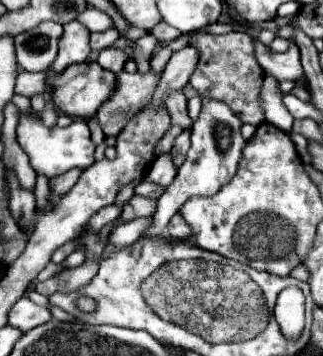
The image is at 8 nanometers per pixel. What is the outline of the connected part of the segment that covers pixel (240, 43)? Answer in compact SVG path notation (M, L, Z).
M234 31L226 35L194 33L190 45L198 49L198 65L190 77L190 85L198 91L200 97L210 97L226 103L242 123L262 125L262 107L258 105L258 93L262 87L264 71L254 55L254 37L244 31Z

